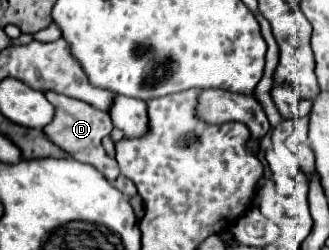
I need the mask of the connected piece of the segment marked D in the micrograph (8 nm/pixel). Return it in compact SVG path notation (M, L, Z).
M46 92L44 96L54 106L54 118L52 118L52 122L48 126L44 126L44 134L48 134L48 140L54 142L56 146L60 146L70 158L96 166L96 170L100 170L106 176L108 182L114 182L120 176L118 162L112 160L102 148L102 138L108 136L112 132L112 128L114 128L110 116L106 112L82 102L82 100L76 100L76 98L64 96L64 94Z

